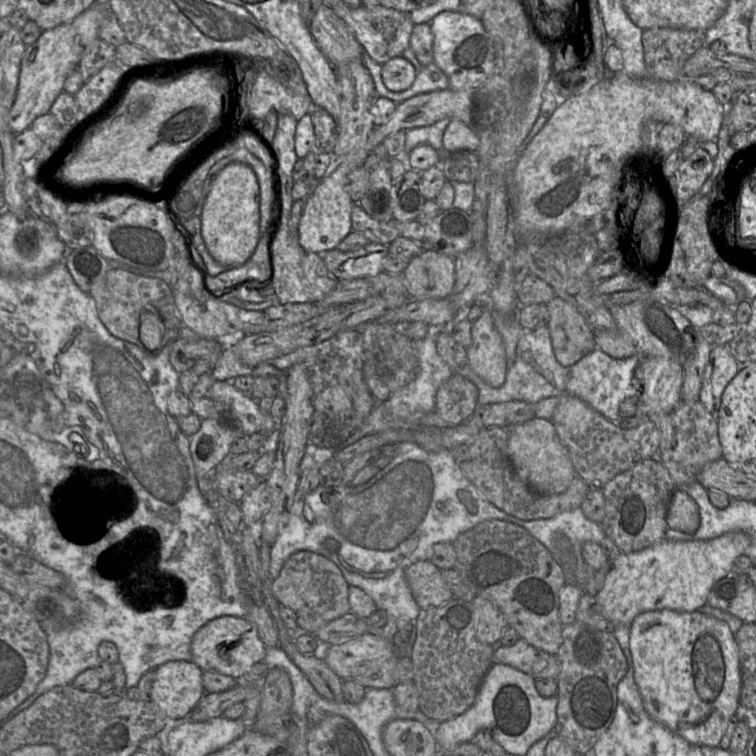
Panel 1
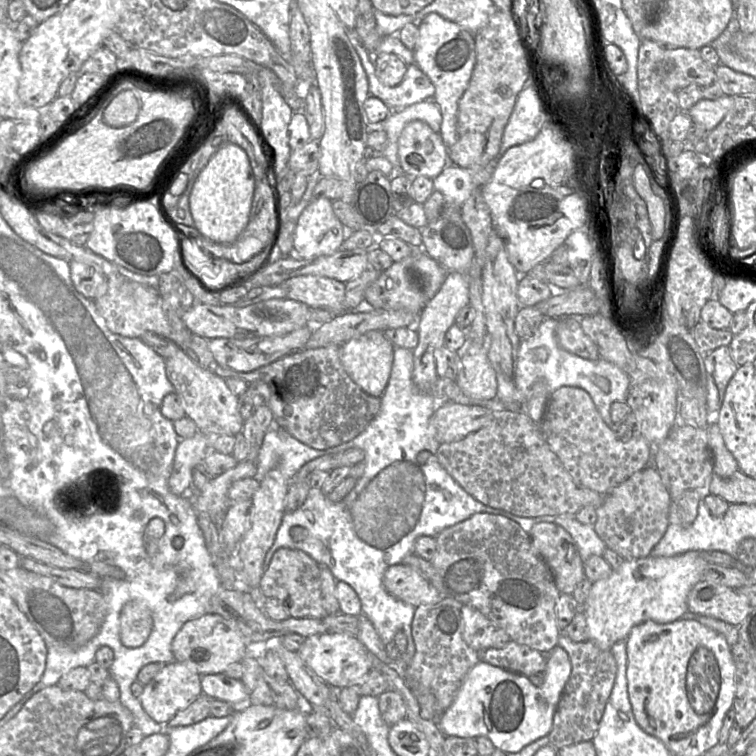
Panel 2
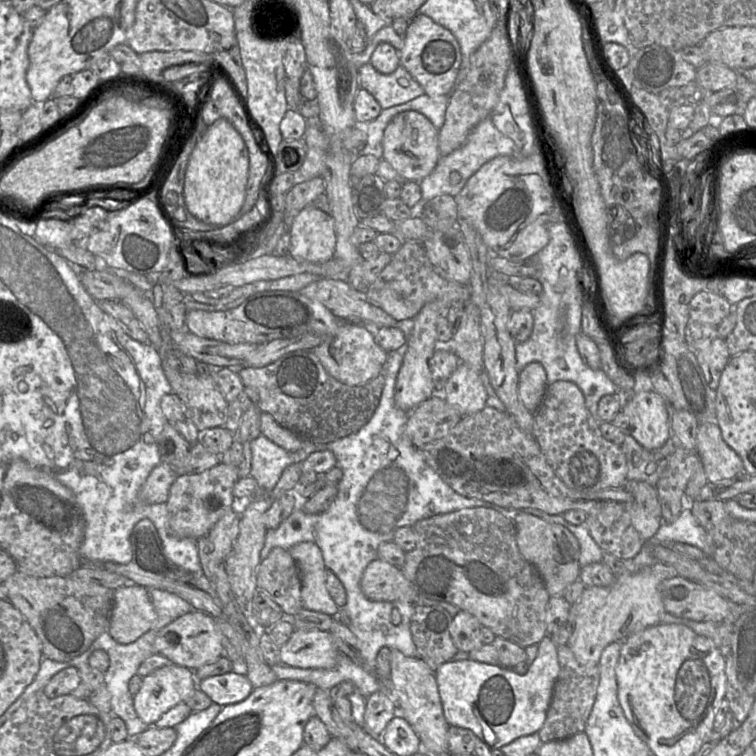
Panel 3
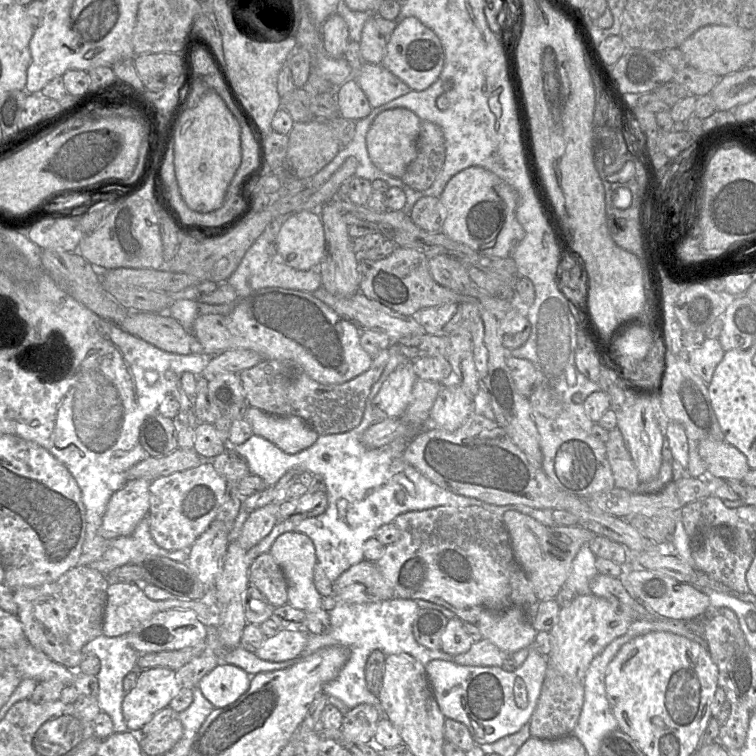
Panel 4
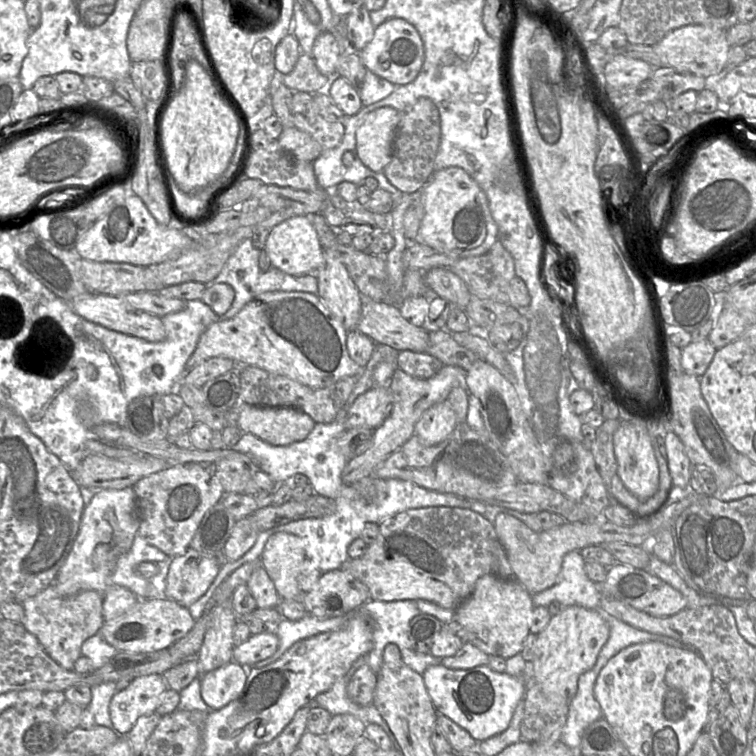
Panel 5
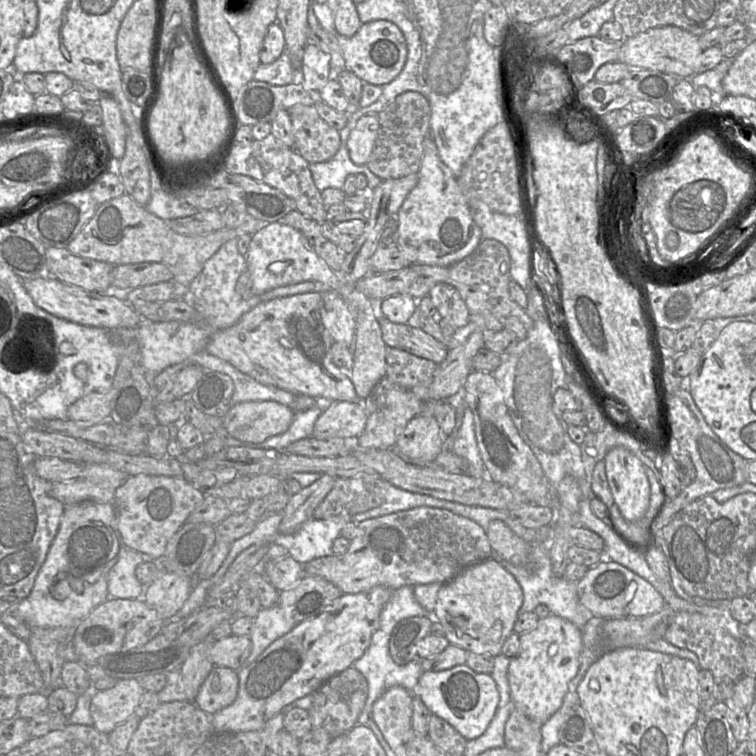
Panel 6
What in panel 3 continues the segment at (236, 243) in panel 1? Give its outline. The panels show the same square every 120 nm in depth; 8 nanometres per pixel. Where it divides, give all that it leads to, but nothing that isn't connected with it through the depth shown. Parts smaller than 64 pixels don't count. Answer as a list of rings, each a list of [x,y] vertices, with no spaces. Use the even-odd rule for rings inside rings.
[[[226,119],[217,120],[206,128],[189,157],[184,180],[187,209],[208,225],[228,225],[243,206],[248,175],[249,155],[241,135]]]

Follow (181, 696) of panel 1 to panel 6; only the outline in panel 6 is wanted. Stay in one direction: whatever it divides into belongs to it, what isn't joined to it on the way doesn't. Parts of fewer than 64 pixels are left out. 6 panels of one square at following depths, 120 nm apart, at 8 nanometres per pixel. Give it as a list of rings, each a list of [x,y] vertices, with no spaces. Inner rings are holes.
[[[118,679],[112,688],[94,691],[90,703],[93,727],[108,735],[118,724],[134,715],[144,691],[137,679]]]

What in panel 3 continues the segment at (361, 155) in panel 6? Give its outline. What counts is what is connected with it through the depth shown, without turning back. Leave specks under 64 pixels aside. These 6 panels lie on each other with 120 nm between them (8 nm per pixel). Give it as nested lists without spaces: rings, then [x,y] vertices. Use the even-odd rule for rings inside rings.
[[[407,110],[395,115],[384,130],[383,159],[406,180],[420,181],[435,168],[440,151],[438,147],[438,129],[427,117],[415,110]]]

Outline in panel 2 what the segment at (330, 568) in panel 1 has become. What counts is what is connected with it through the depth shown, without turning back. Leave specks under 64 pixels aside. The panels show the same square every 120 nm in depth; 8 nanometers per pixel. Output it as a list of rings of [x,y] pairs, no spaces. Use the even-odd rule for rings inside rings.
[[[299,549],[276,550],[263,571],[259,588],[263,596],[279,600],[293,618],[322,619],[328,615],[322,605],[320,565]]]

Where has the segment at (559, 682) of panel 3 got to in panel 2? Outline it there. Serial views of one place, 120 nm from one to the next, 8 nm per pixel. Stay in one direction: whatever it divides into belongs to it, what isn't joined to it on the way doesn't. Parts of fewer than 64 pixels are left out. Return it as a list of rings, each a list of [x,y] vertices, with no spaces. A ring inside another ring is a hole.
[[[560,632],[557,645],[566,651],[571,662],[571,673],[554,712],[551,731],[547,735],[550,745],[557,749],[583,741],[592,741],[602,719],[617,673],[617,665],[610,650],[602,650],[591,640],[574,642]]]

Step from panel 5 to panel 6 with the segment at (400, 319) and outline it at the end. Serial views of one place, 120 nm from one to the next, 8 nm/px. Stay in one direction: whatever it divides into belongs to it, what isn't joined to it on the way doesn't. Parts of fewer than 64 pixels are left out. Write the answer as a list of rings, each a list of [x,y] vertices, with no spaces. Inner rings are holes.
[[[383,316],[379,319],[383,340],[389,347],[407,351],[415,356],[440,364],[448,355],[449,348],[422,329],[391,322]]]

